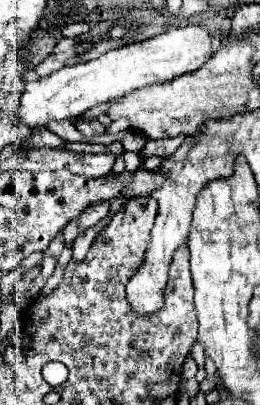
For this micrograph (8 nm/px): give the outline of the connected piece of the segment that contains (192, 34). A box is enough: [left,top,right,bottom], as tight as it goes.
[20,26,212,128]

